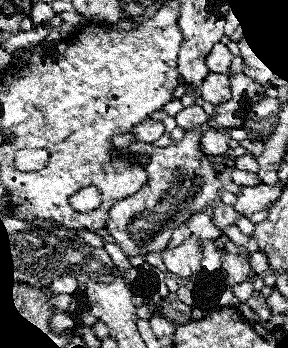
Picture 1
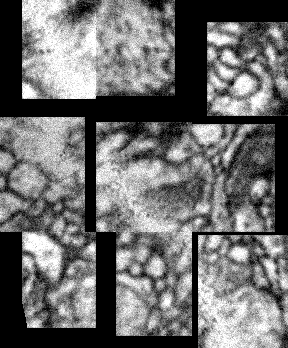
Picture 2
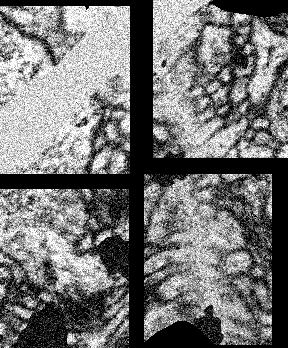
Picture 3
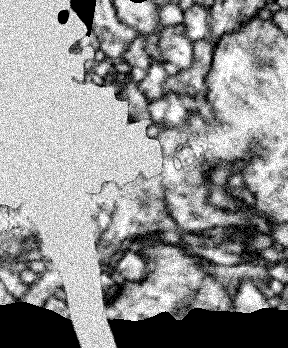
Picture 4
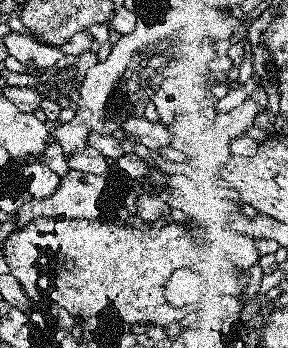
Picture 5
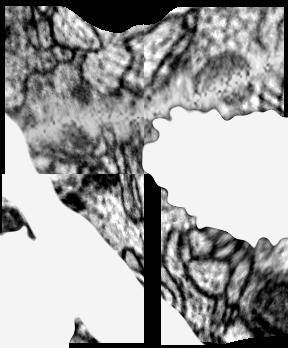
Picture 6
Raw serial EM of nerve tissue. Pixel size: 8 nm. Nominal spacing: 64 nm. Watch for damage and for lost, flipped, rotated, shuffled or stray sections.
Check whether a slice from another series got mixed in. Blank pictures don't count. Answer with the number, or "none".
6

